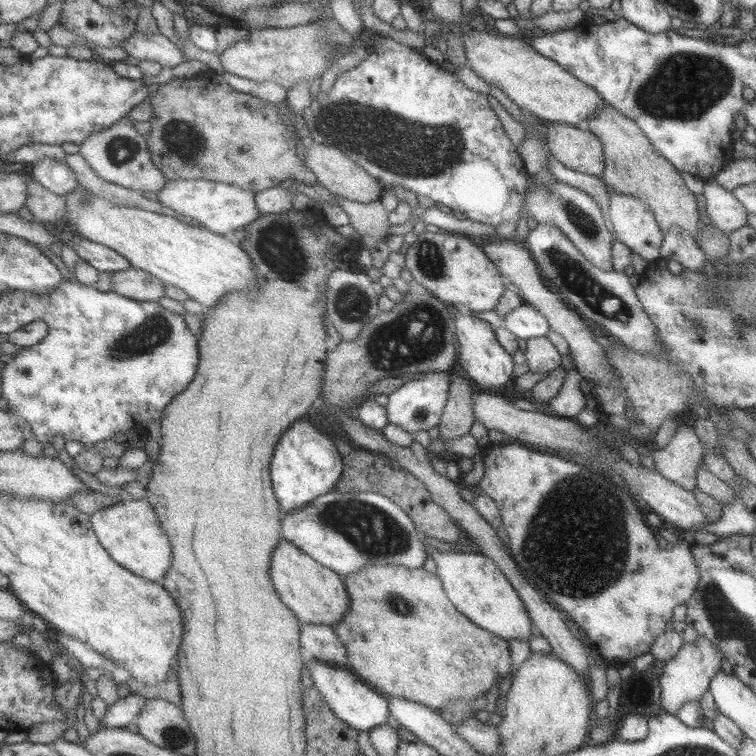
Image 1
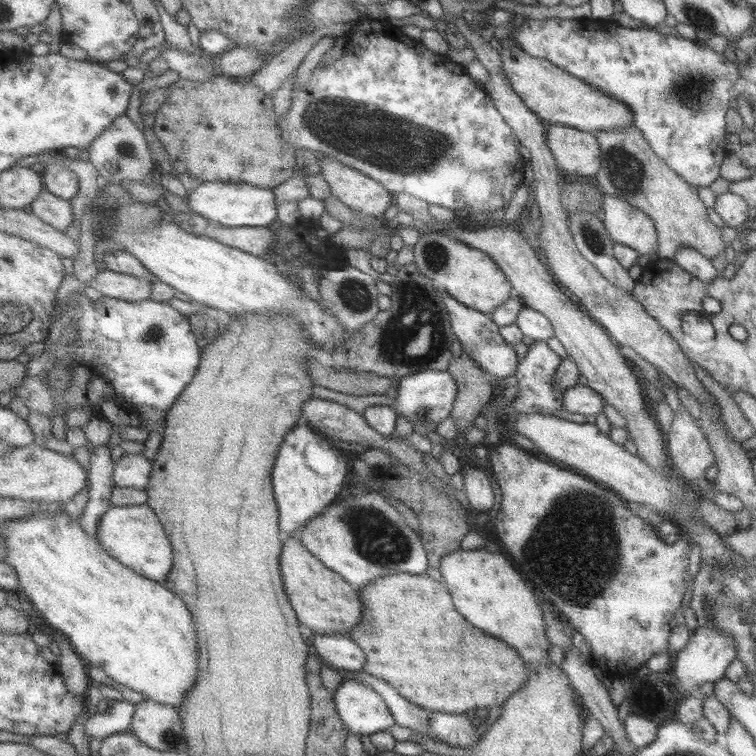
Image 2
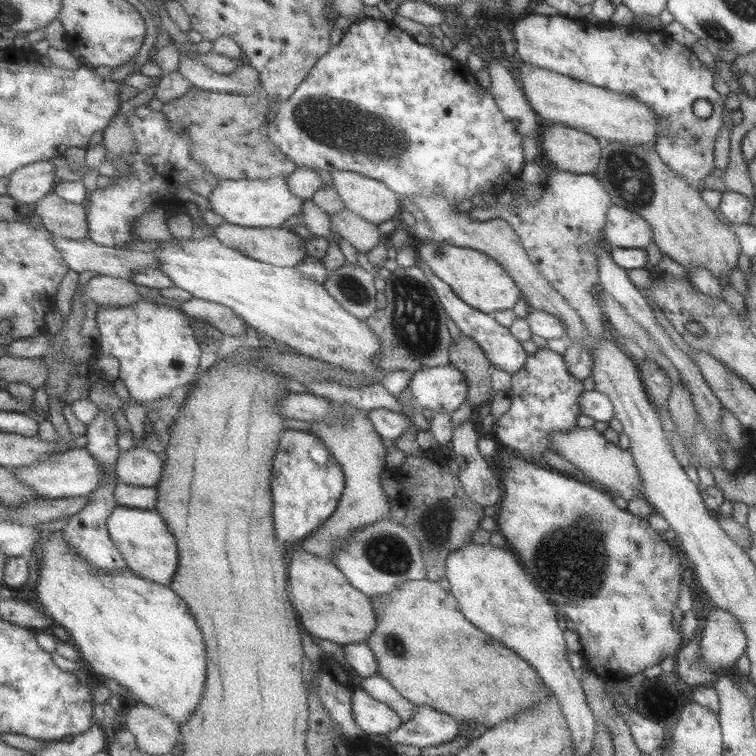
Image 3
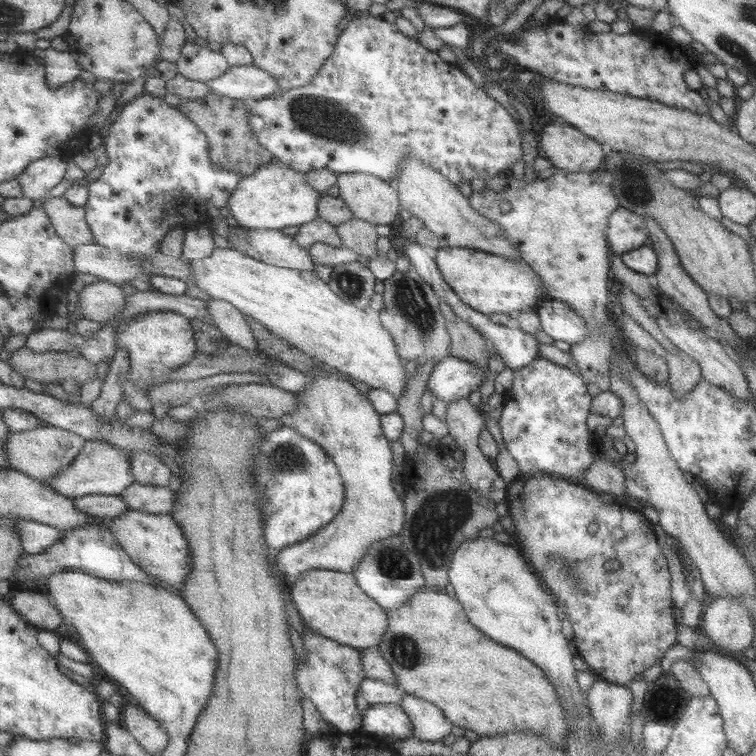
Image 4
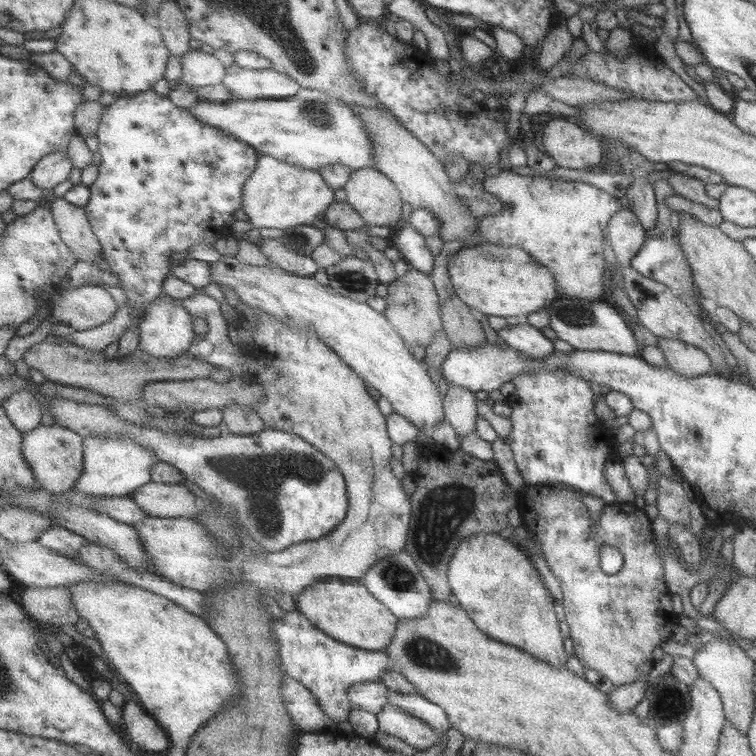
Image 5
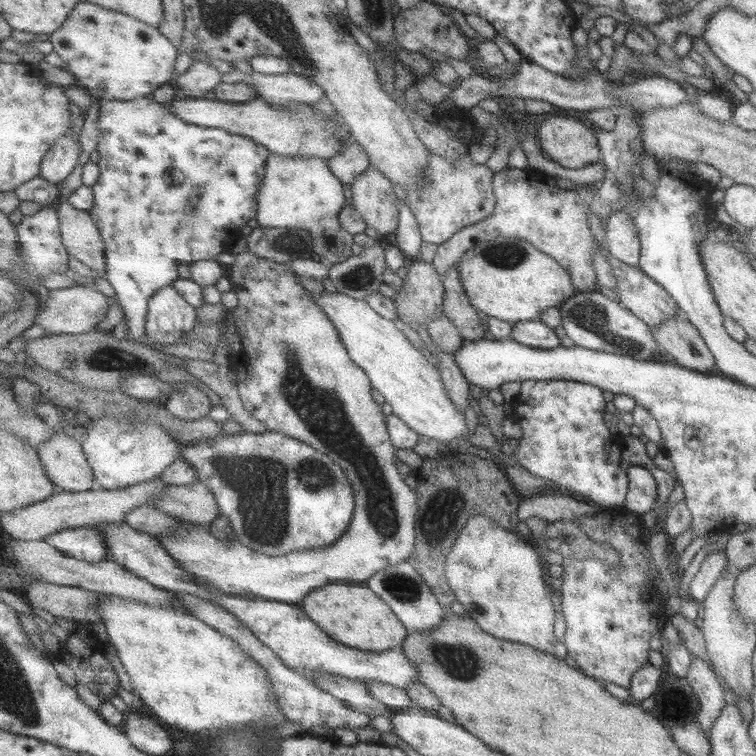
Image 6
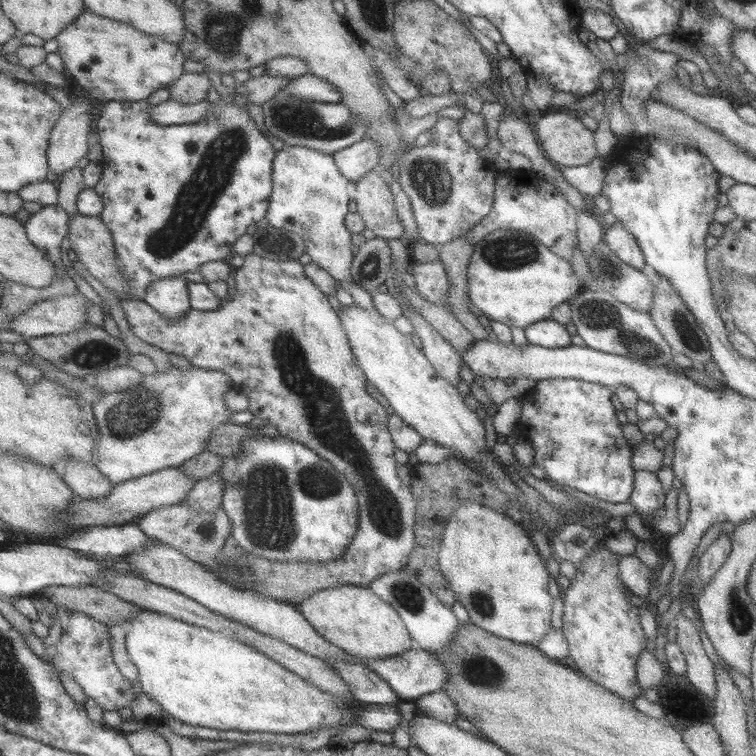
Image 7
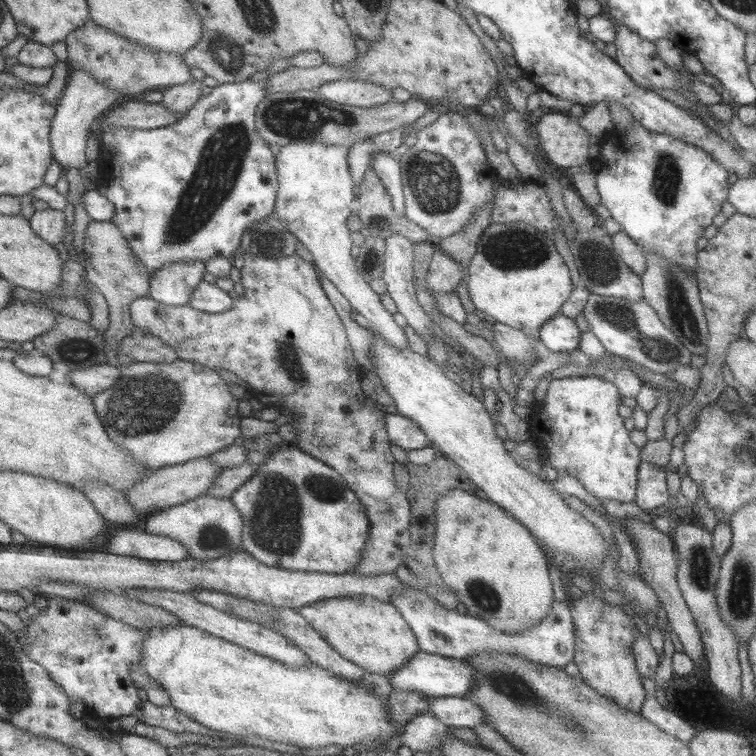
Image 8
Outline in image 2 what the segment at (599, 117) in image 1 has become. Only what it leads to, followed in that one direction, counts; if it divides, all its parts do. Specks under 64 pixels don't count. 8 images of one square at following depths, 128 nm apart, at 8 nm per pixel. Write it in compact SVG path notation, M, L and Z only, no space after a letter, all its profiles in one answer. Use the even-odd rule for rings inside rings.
M633 126L629 128L611 128L608 131L597 131L594 134L600 148L601 164L595 175L595 185L605 194L611 195L636 206L653 222L658 236L657 258L671 259L679 245L694 248L711 260L714 256L723 255L725 243L721 239L719 228L707 218L705 205L697 197L696 188L685 182L676 172L673 172L648 145L641 131Z

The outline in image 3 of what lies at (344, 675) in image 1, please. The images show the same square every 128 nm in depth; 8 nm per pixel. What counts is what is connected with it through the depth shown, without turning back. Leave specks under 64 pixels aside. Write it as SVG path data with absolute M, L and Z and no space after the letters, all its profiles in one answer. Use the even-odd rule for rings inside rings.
M356 687L352 694L354 700L354 717L357 724L370 736L372 734L388 735L402 724L402 716L383 701L377 700L362 687Z

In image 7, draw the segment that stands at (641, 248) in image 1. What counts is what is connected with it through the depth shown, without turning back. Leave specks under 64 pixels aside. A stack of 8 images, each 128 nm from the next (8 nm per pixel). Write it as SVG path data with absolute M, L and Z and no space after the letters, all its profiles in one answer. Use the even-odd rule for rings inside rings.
M616 220L612 225L604 228L602 240L619 260L637 270L647 271L643 253L635 237L619 221Z

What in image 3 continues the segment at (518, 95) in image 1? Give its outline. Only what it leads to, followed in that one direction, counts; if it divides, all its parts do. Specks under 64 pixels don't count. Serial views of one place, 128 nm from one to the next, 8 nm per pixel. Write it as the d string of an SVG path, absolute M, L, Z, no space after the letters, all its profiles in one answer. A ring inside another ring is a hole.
M525 61L519 62L518 81L530 107L541 119L580 130L602 142L647 145L654 150L659 116L655 117L646 104Z

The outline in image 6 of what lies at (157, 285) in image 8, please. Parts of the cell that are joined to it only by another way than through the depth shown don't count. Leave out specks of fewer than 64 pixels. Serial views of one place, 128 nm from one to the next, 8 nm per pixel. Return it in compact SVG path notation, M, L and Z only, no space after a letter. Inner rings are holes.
M171 285L162 288L149 303L146 335L151 345L175 345L194 331L198 310Z

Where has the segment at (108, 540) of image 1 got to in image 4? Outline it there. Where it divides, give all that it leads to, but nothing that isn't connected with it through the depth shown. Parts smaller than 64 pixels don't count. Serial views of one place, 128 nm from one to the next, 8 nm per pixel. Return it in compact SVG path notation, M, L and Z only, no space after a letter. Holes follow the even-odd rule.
M129 509L122 516L108 518L107 523L115 538L145 572L153 578L160 578L175 589L183 586L193 571L192 554L190 554L189 540L186 539L181 524L175 520L172 513L151 514Z

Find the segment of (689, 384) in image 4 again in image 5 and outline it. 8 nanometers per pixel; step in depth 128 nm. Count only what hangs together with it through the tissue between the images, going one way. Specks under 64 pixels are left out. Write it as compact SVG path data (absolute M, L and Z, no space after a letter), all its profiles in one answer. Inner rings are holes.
M677 339L658 340L657 349L665 356L666 367L683 377L712 373L709 357L698 347Z

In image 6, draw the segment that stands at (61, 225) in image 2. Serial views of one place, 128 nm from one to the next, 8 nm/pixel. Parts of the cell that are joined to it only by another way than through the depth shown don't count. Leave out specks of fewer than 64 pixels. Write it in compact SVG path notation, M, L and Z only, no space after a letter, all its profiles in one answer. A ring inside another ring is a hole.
M61 199L58 213L62 223L62 239L71 256L98 270L103 276L107 272L106 241L89 211L75 208L69 201Z

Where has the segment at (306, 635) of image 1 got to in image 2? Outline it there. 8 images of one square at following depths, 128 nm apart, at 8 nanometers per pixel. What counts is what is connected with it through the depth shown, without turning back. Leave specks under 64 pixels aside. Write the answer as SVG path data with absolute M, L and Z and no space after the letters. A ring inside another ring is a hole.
M329 633L314 634L310 639L312 650L324 659L324 662L331 668L342 668L345 670L363 671L365 656L362 646L348 634Z

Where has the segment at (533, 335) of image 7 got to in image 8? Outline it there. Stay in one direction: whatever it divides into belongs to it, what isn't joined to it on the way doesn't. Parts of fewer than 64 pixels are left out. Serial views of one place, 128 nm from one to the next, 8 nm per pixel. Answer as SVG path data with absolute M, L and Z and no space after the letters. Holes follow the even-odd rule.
M555 315L539 328L536 336L543 346L552 352L574 351L578 349L581 333L573 318Z

